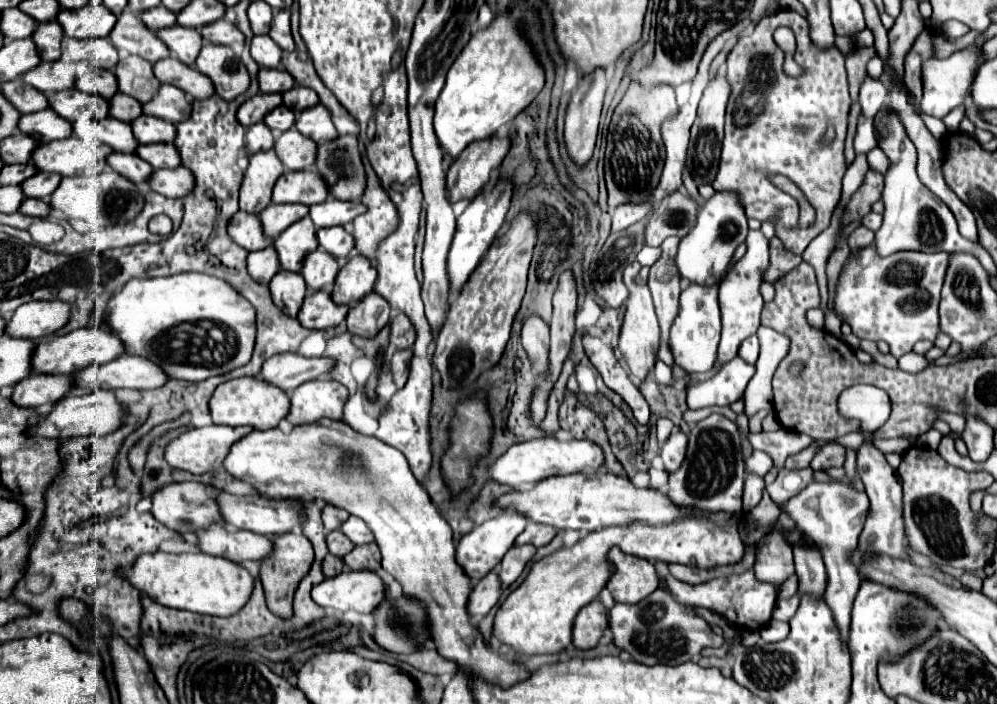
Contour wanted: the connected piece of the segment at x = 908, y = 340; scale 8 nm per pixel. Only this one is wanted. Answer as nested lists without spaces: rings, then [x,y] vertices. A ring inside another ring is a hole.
[[[873,244],[865,250],[861,250],[861,256],[851,256],[839,276],[837,296],[835,296],[835,308],[845,314],[845,320],[853,328],[853,334],[857,338],[867,340],[885,340],[891,348],[891,354],[895,358],[911,352],[913,344],[919,340],[935,340],[939,334],[939,296],[941,286],[945,278],[949,256],[945,252],[937,254],[925,254],[925,252],[897,252],[887,258],[879,258],[875,254]]]

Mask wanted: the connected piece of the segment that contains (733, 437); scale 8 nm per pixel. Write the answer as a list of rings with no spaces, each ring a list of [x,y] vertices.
[[[711,414],[699,420],[689,432],[689,448],[683,466],[671,474],[667,496],[681,506],[691,506],[705,512],[743,512],[741,496],[745,482],[745,462],[741,454],[741,436],[729,418],[723,414]]]

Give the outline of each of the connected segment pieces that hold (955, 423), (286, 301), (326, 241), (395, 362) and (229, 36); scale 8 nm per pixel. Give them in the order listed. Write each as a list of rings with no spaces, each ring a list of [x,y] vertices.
[[[943,412],[939,418],[945,420],[945,422],[951,426],[951,430],[955,430],[955,432],[961,432],[963,426],[965,426],[965,418],[963,418],[961,414],[949,414],[949,412]]]
[[[279,270],[275,274],[275,278],[271,280],[269,284],[271,288],[271,294],[273,294],[273,302],[287,314],[287,316],[297,316],[301,304],[303,304],[303,298],[307,294],[307,288],[305,288],[305,280],[299,272],[285,272],[285,270]]]
[[[343,226],[317,230],[317,240],[319,240],[319,246],[335,258],[347,258],[349,252],[355,248],[353,236]]]
[[[397,350],[391,358],[391,376],[397,388],[405,386],[405,376],[409,376],[409,358],[413,358],[413,350]]]
[[[217,20],[213,24],[207,24],[201,30],[201,34],[203,34],[203,40],[213,42],[213,44],[223,44],[225,48],[239,47],[242,51],[245,44],[243,32],[235,24],[229,24],[225,20]]]

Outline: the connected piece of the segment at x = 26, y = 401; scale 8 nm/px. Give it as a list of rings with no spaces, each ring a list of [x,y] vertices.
[[[29,374],[25,380],[15,384],[15,392],[11,400],[17,406],[35,408],[41,404],[55,404],[57,400],[65,398],[65,394],[73,390],[73,376],[37,376]]]

